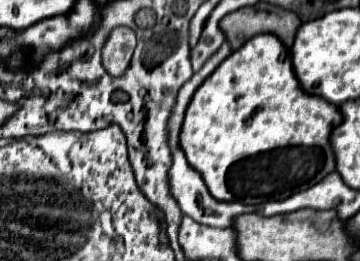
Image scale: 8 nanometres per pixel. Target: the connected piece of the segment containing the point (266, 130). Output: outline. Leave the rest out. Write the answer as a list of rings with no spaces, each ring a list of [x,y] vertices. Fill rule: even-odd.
[[[265,33],[245,41],[193,93],[179,143],[215,199],[263,205],[335,171],[329,135],[339,123],[337,105],[307,95],[291,69],[289,51],[275,35]]]

